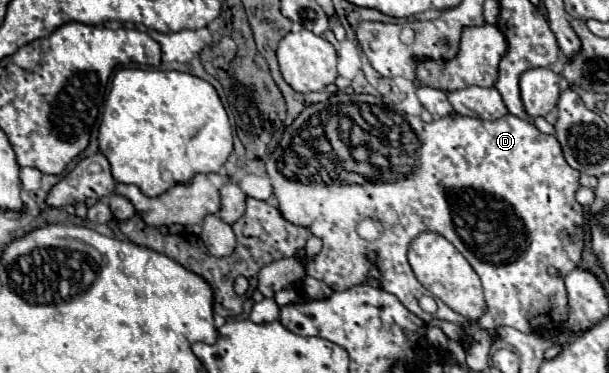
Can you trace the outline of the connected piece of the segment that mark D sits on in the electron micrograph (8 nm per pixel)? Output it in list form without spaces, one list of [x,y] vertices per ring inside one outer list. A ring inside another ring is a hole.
[[[339,92],[327,102],[307,106],[295,118],[295,122],[285,128],[279,146],[267,160],[265,168],[273,182],[281,214],[289,222],[309,228],[311,234],[323,242],[321,252],[311,262],[307,262],[307,274],[323,280],[333,290],[347,290],[367,282],[367,274],[373,266],[373,262],[367,258],[367,252],[373,250],[377,254],[375,264],[381,270],[381,280],[377,286],[395,294],[407,310],[411,310],[423,322],[447,320],[461,324],[463,328],[471,326],[469,318],[453,312],[441,300],[437,300],[439,308],[435,314],[427,314],[419,306],[419,298],[427,294],[427,290],[417,282],[407,262],[407,252],[411,240],[429,230],[445,236],[479,274],[487,302],[485,314],[477,320],[481,330],[495,332],[495,328],[501,326],[511,326],[525,334],[559,330],[559,326],[565,322],[565,316],[569,316],[563,278],[549,276],[547,266],[557,266],[557,270],[565,276],[581,262],[585,218],[583,206],[575,200],[575,192],[579,190],[579,172],[565,162],[557,138],[537,132],[529,120],[507,114],[499,120],[487,122],[481,118],[451,114],[425,124],[419,116],[409,116],[391,104],[385,104],[377,96]],[[315,122],[321,122],[321,126],[325,122],[339,124],[339,132],[343,132],[341,140],[349,150],[347,160],[341,160],[339,154],[335,154],[335,150],[325,140],[325,134],[319,136],[319,140],[315,138],[319,132],[315,130]],[[399,156],[405,156],[407,164],[399,162],[403,160]],[[365,218],[375,218],[383,224],[383,232],[375,242],[367,242],[355,232],[357,224]]]

